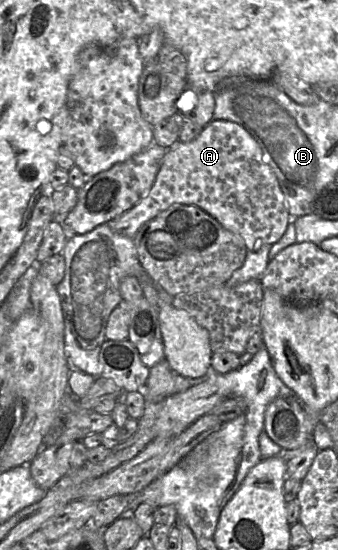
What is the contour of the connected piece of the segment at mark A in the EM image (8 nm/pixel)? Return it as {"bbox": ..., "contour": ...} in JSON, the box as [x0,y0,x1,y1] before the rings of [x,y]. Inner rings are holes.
{"bbox":[107,118,293,251],"contour":[[[214,118],[193,141],[179,141],[168,148],[149,193],[130,210],[107,224],[115,232],[134,238],[145,223],[174,204],[198,206],[226,229],[241,236],[249,251],[258,251],[264,245],[273,245],[282,238],[289,223],[293,222],[278,179],[266,163],[256,140],[241,125]]]}

